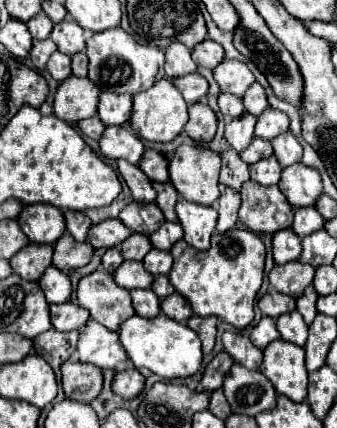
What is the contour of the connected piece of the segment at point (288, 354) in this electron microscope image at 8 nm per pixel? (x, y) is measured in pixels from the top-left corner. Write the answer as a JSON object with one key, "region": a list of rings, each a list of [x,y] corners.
{"region":[[[278,338],[264,348],[260,370],[274,384],[278,394],[288,396],[294,402],[306,398],[308,372],[304,368],[304,348]]]}

